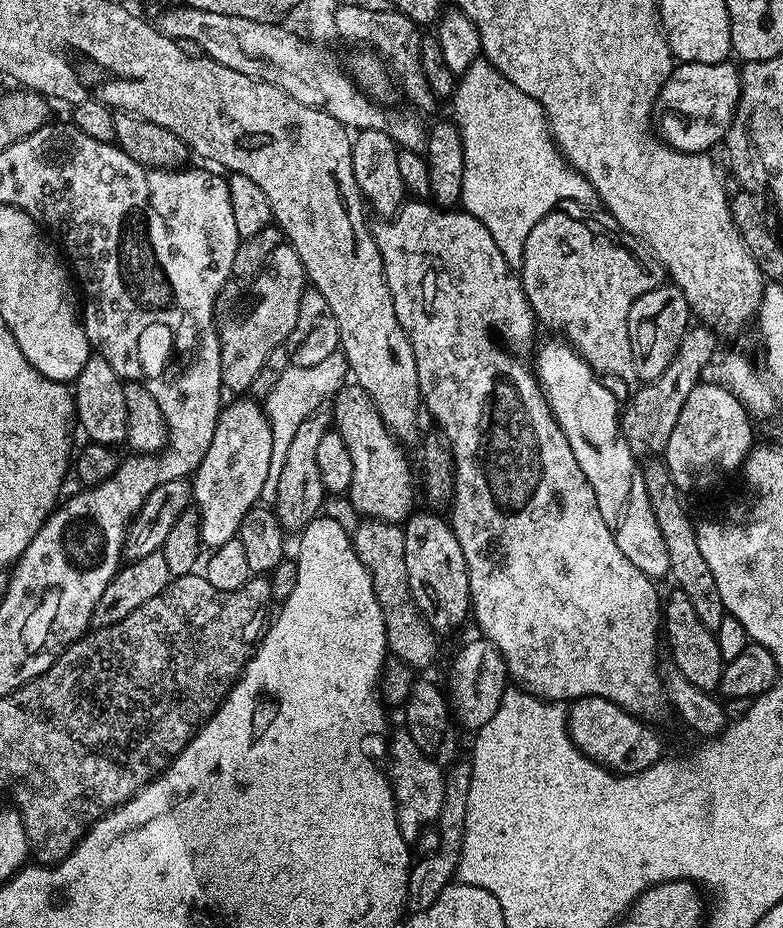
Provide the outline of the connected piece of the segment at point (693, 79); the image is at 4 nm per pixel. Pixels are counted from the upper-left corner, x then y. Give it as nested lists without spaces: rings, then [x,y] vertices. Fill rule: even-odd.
[[[732,62],[677,63],[656,99],[658,107],[654,116],[658,121],[658,135],[663,143],[679,152],[707,153],[712,150],[708,148],[727,137],[739,100],[740,68]]]

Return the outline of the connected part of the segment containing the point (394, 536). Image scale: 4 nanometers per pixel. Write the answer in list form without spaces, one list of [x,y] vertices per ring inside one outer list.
[[[361,519],[351,533],[352,546],[356,549],[362,566],[372,579],[374,594],[386,622],[388,650],[413,670],[428,668],[436,660],[437,633],[433,632],[426,618],[418,610],[410,594],[410,582],[406,574],[406,542],[400,524],[387,524],[385,520]]]

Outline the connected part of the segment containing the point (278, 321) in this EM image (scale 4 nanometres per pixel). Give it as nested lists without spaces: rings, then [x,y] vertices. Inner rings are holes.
[[[285,242],[277,246],[270,262],[258,274],[258,278],[251,281],[248,293],[239,300],[236,296],[225,295],[219,301],[216,309],[216,333],[220,339],[220,383],[232,394],[244,394],[251,389],[254,378],[258,378],[258,370],[270,358],[270,350],[281,347],[294,330],[298,322],[298,306],[302,302],[302,294],[306,287],[306,277],[302,258],[294,251],[291,244]]]

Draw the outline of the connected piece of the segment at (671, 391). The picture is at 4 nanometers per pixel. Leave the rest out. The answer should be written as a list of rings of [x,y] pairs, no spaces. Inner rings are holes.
[[[707,326],[699,327],[689,327],[670,366],[666,366],[666,370],[662,370],[658,378],[641,383],[635,389],[637,392],[633,394],[632,401],[623,409],[620,418],[621,433],[633,453],[641,457],[663,453],[664,448],[670,442],[670,433],[678,422],[678,414],[682,414],[682,406],[686,406],[686,398],[690,398],[690,390],[694,390],[694,386],[701,383],[704,369],[713,363],[717,355],[717,333]]]

